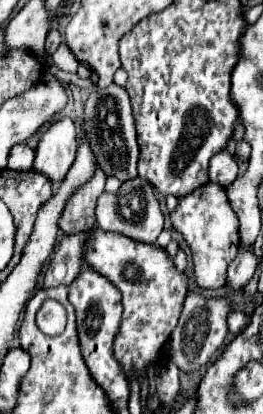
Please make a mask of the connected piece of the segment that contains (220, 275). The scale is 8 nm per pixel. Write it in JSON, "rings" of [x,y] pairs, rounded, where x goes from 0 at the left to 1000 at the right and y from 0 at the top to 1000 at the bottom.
{"rings":[[[776,444],[684,478],[677,502],[646,517],[654,551],[677,556],[730,604],[745,681],[760,696],[837,696],[859,686],[859,657],[875,633],[905,614],[913,565],[905,565],[905,522],[890,517],[852,449]]]}

